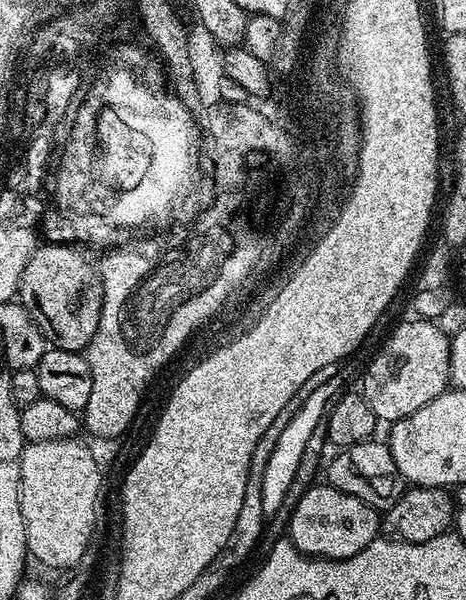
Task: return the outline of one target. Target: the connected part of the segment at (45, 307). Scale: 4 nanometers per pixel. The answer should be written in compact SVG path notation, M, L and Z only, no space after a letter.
M43 242L34 248L32 257L28 257L28 265L18 282L17 302L28 309L28 317L36 321L40 333L44 333L47 344L53 345L59 351L85 352L86 346L98 328L100 309L102 308L102 277L97 266L94 267L81 255L79 248L65 243Z

